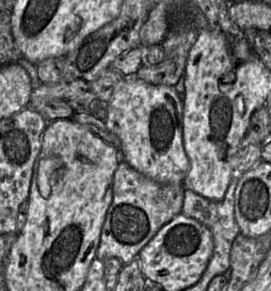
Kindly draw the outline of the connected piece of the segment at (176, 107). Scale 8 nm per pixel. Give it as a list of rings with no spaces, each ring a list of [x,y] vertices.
[[[124,77],[107,104],[107,128],[121,142],[121,160],[144,176],[162,184],[184,184],[190,160],[183,146],[183,102],[174,87],[150,85],[136,77]]]

